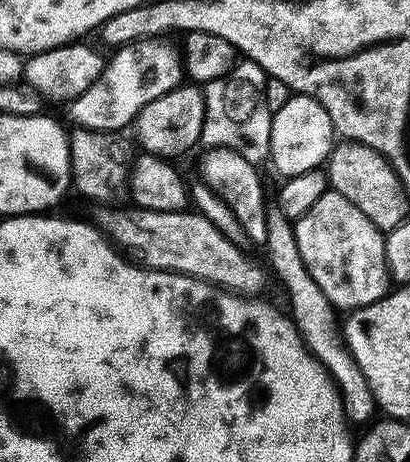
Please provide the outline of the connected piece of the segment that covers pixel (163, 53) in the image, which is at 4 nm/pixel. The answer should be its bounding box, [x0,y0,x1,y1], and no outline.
[68,40,184,132]

